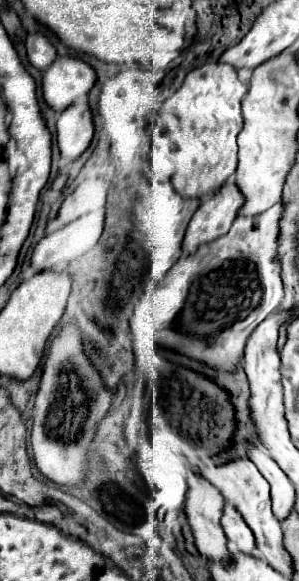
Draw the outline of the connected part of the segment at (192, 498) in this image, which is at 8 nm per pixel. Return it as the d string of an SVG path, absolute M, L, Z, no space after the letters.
M203 479L187 487L183 513L193 531L197 549L211 559L227 559L227 537L219 527L223 503L219 489Z

